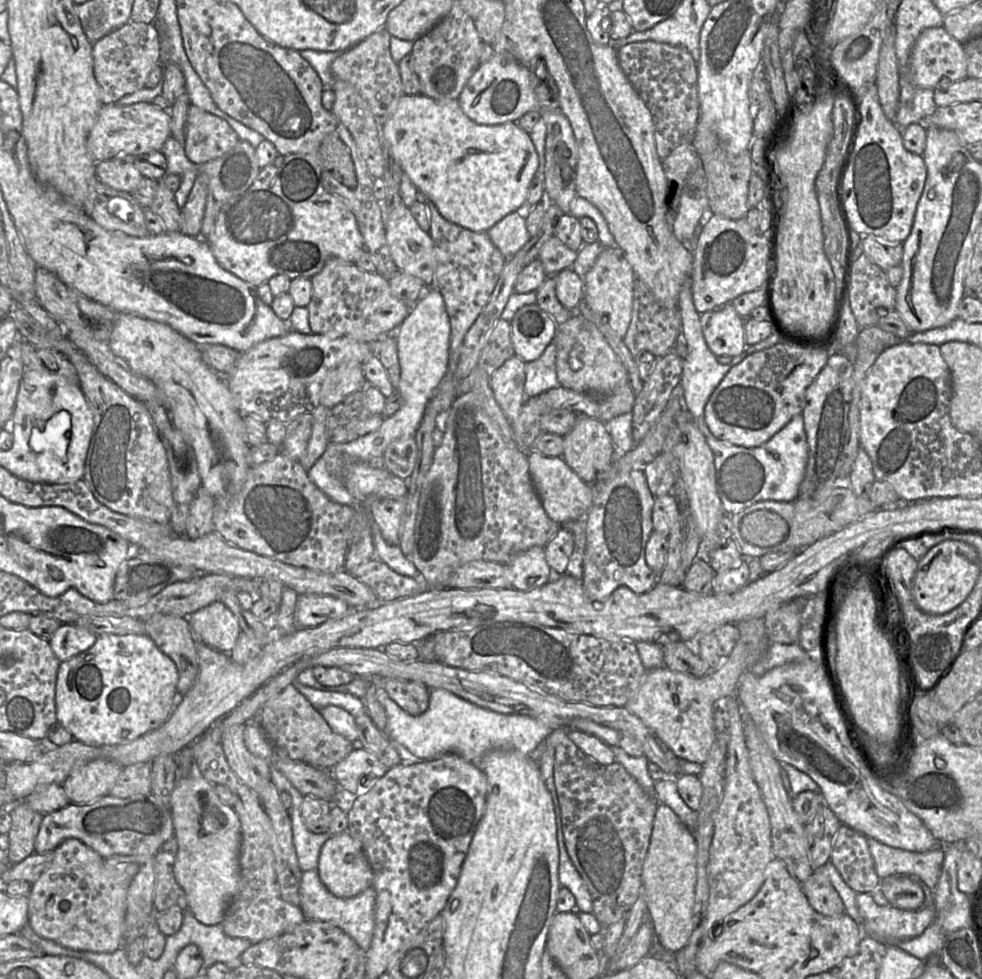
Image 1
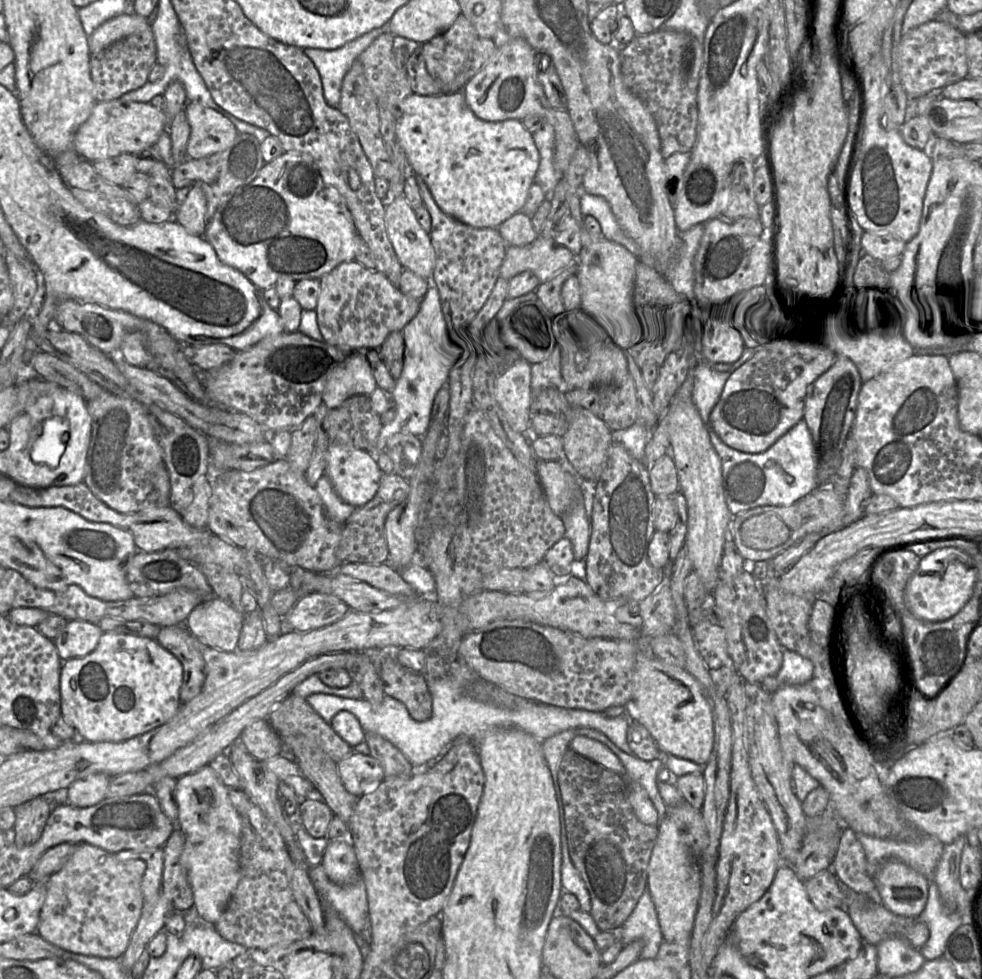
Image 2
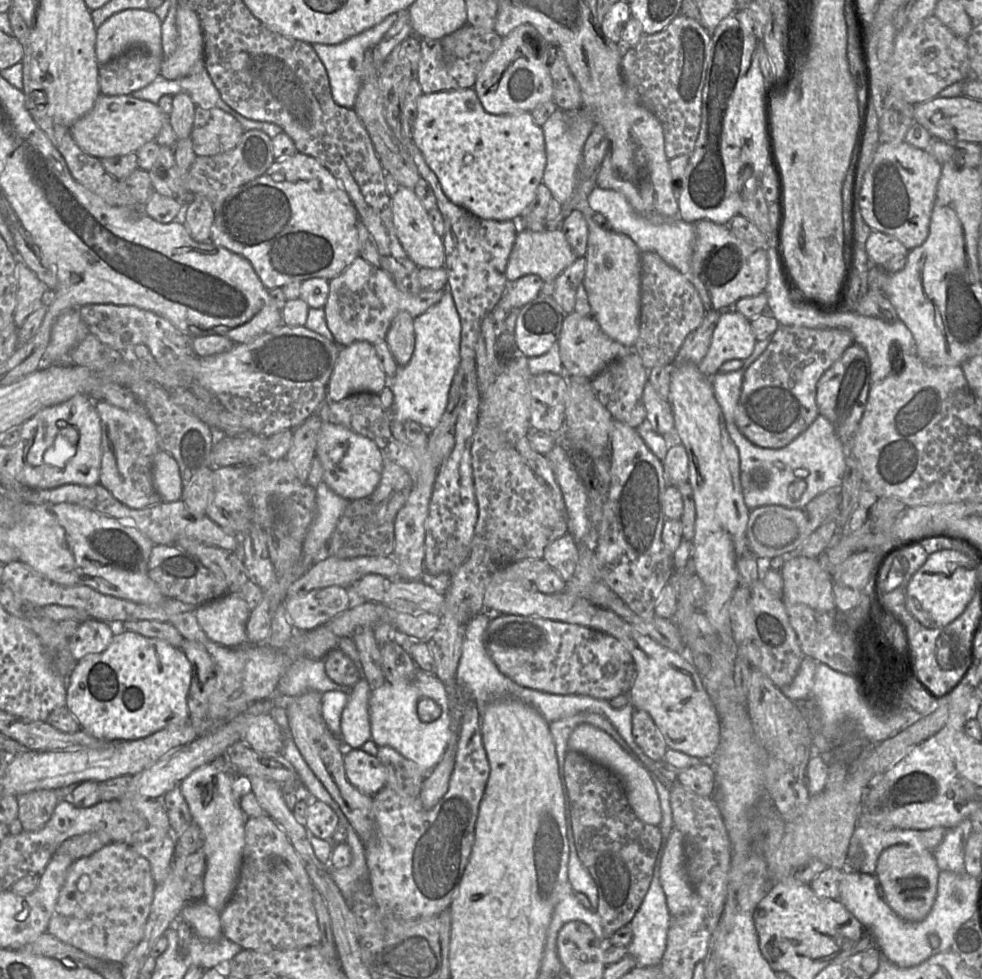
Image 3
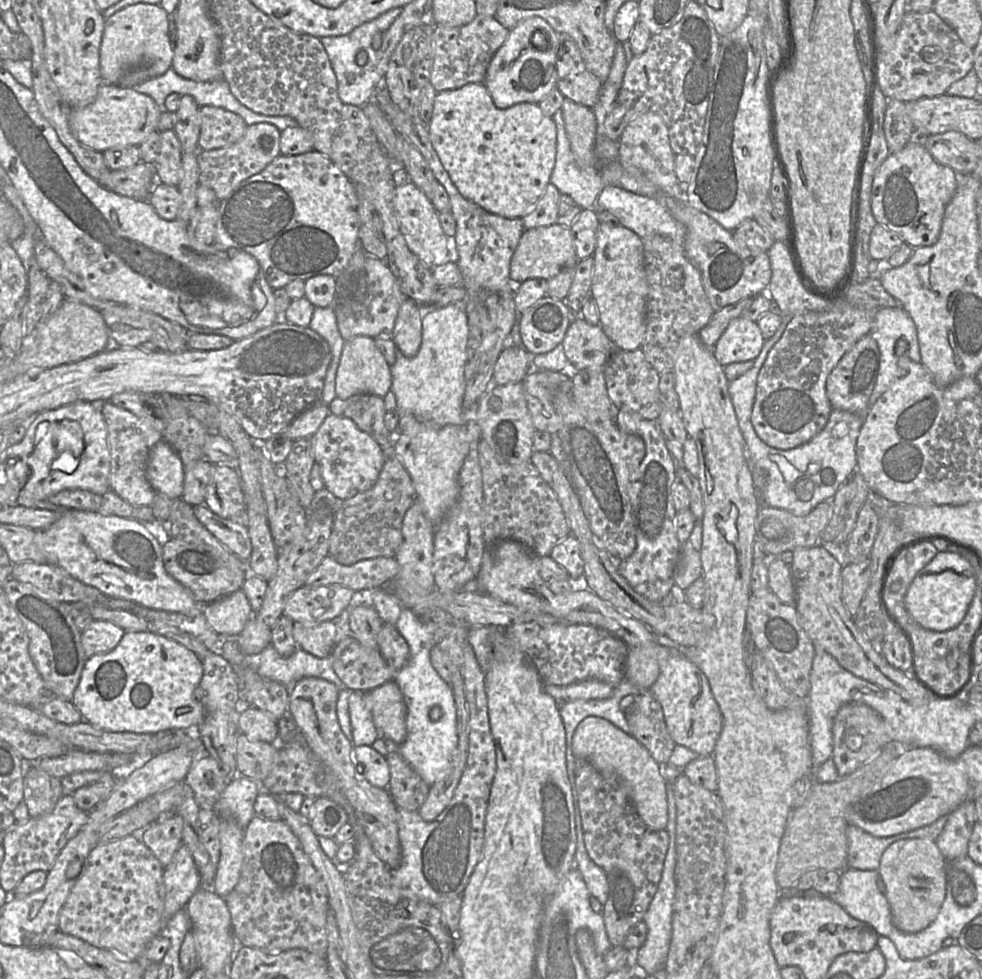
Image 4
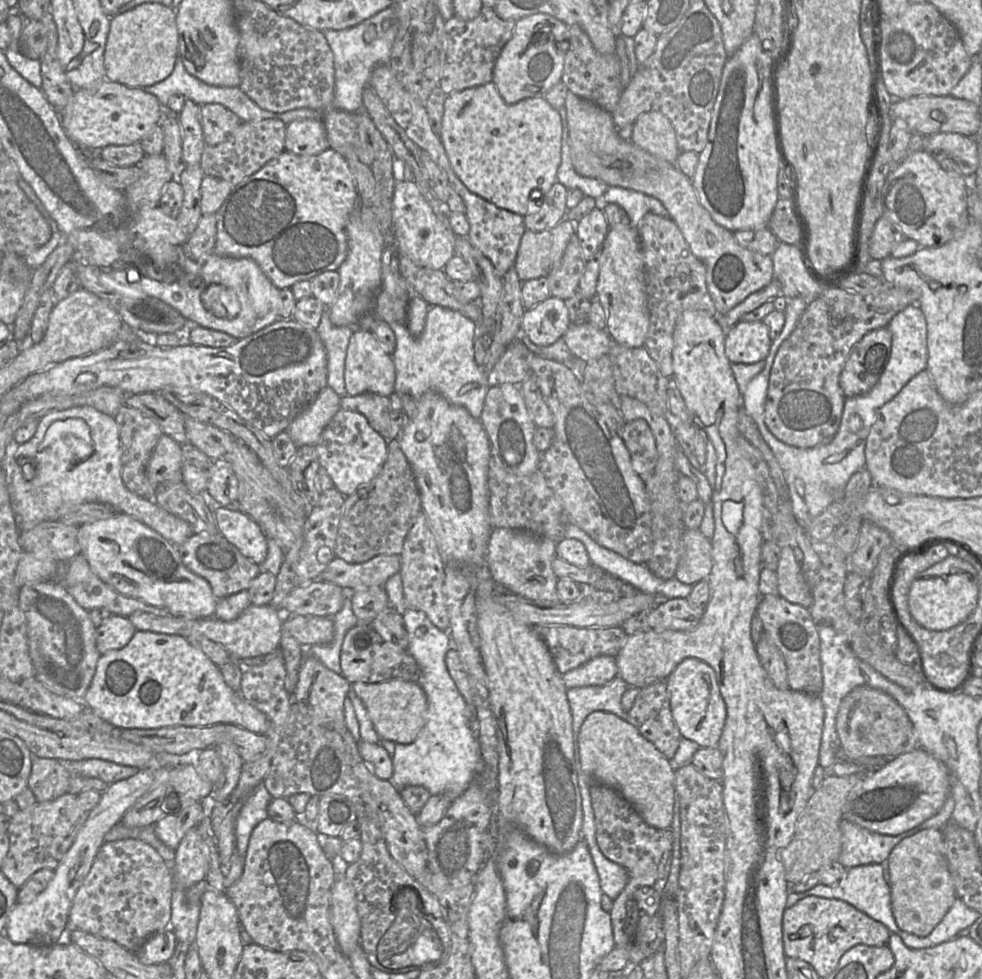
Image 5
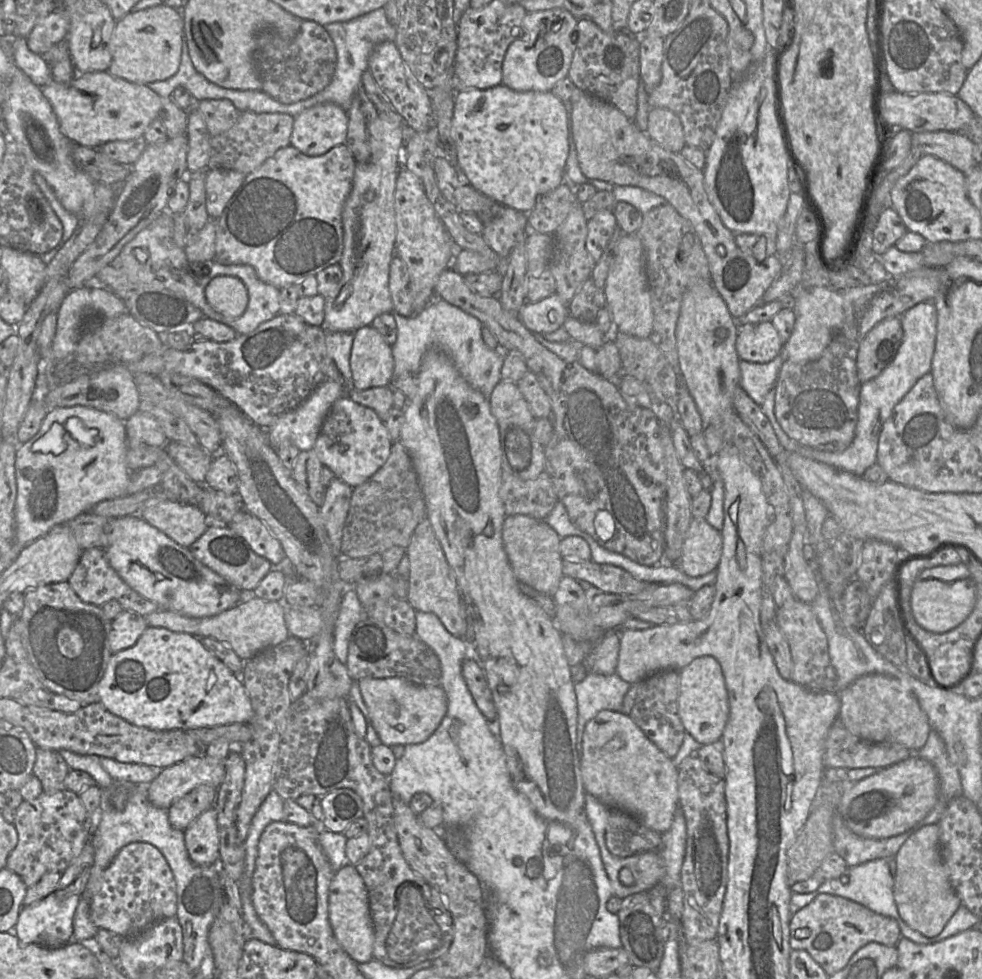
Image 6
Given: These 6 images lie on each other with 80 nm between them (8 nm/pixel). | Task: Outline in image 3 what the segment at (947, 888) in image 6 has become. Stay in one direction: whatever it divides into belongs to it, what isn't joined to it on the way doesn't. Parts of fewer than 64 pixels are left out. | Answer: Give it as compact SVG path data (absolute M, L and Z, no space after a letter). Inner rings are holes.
M904 844L885 849L878 858L875 870L876 879L883 889L884 900L898 917L908 922L921 921L931 911L939 873L932 851Z

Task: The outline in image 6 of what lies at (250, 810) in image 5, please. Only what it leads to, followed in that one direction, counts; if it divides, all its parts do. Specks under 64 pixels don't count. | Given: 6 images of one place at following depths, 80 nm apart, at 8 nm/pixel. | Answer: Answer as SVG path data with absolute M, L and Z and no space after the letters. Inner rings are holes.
M274 790L271 791L251 821L244 841L246 854L244 871L249 878L251 878L255 868L259 839L266 826L272 822L287 822L284 819L284 801Z

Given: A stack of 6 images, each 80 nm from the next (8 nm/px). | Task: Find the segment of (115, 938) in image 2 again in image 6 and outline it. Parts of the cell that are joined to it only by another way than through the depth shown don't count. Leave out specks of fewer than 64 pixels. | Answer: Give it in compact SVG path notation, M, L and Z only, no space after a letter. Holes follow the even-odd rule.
M134 842L124 846L105 869L100 888L90 900L90 917L99 928L123 938L134 937L161 920L175 917L177 893L173 873L161 852L148 843Z

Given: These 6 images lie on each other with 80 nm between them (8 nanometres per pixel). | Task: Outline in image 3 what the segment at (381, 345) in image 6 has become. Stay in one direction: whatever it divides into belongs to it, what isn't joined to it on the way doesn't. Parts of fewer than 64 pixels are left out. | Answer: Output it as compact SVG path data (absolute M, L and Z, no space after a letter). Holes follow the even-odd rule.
M356 341L341 347L326 388L329 402L339 402L357 393L379 394L389 386L374 345Z

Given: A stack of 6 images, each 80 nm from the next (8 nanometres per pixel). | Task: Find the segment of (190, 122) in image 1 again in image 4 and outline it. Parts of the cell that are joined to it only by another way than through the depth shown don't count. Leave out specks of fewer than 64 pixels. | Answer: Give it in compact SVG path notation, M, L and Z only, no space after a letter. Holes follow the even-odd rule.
M215 106L200 107L199 119L199 150L208 151L232 145L242 138L247 128L239 115Z

